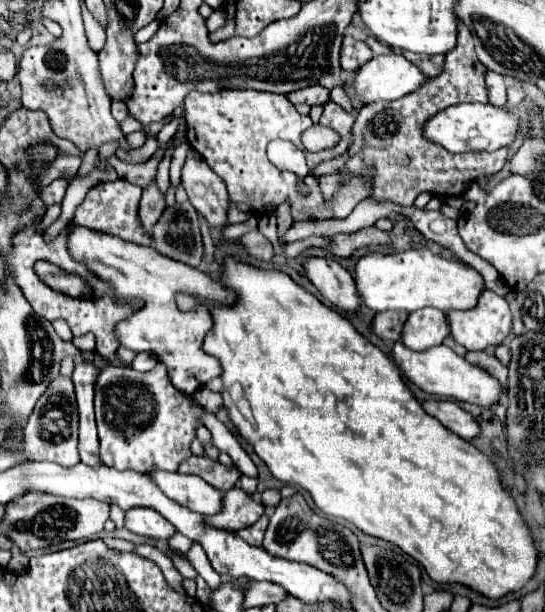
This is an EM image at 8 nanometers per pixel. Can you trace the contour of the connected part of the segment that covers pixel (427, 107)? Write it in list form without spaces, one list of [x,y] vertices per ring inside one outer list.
[[[458,22],[458,46],[446,54],[444,72],[436,78],[428,78],[416,92],[394,100],[394,102],[372,102],[366,104],[354,122],[354,144],[348,154],[336,160],[324,162],[316,168],[316,174],[326,176],[322,180],[324,196],[332,196],[340,186],[340,176],[360,174],[368,168],[376,170],[374,192],[378,200],[392,200],[394,204],[412,206],[418,194],[430,192],[434,196],[462,196],[468,186],[482,176],[500,172],[506,164],[506,148],[496,152],[472,152],[472,154],[450,154],[448,150],[432,144],[424,136],[424,124],[440,110],[461,103],[488,103],[488,90],[484,82],[484,64],[476,60],[472,32]]]

